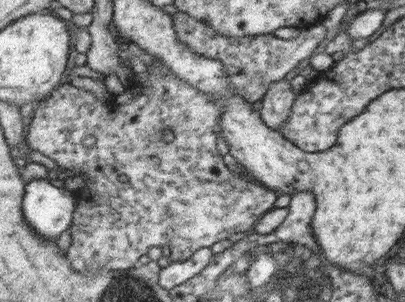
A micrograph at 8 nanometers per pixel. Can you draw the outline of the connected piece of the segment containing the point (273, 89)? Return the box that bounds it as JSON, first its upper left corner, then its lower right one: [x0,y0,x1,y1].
[260,80,296,129]

